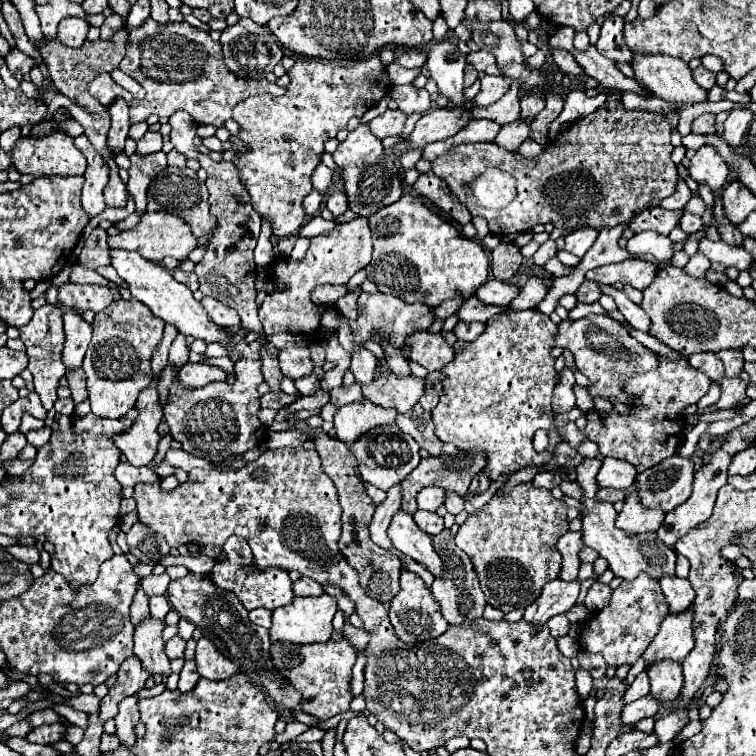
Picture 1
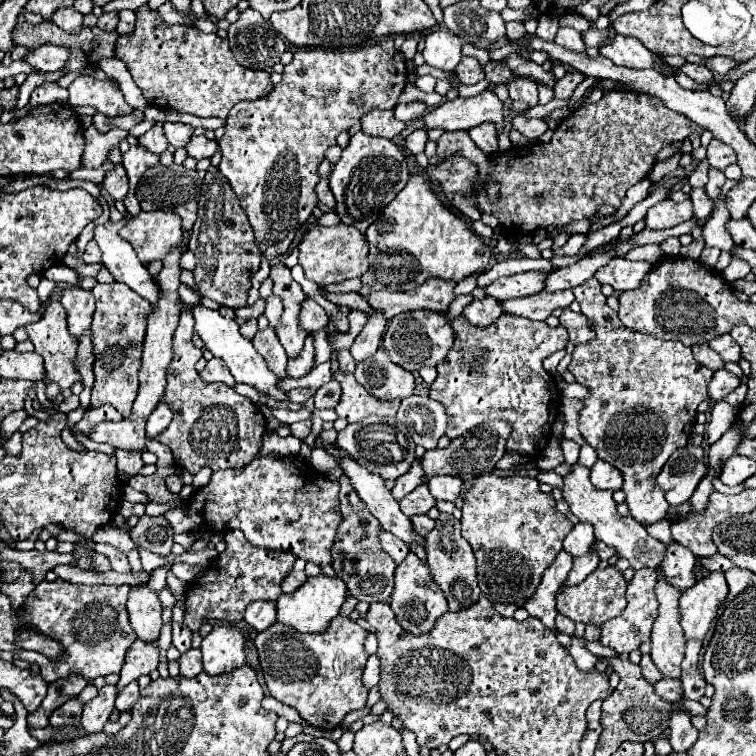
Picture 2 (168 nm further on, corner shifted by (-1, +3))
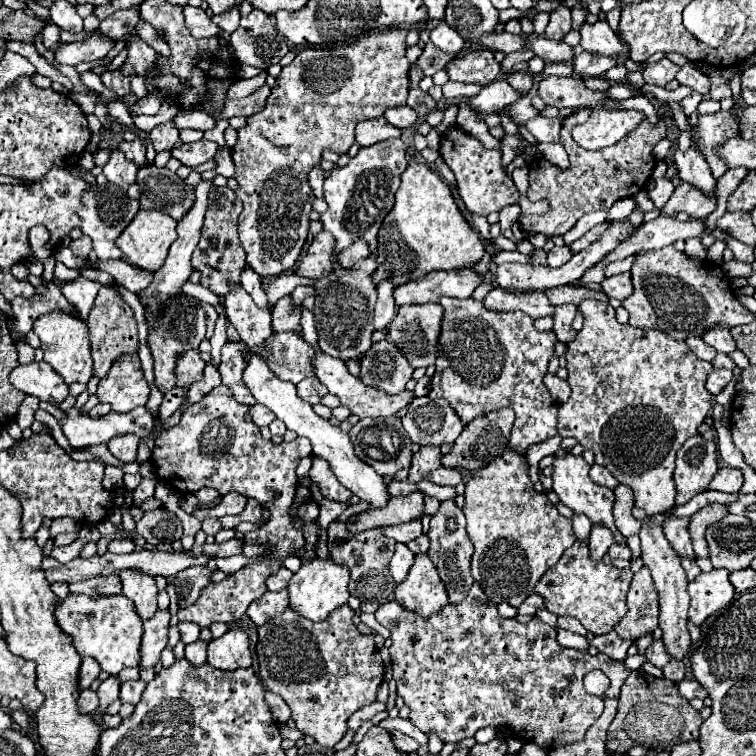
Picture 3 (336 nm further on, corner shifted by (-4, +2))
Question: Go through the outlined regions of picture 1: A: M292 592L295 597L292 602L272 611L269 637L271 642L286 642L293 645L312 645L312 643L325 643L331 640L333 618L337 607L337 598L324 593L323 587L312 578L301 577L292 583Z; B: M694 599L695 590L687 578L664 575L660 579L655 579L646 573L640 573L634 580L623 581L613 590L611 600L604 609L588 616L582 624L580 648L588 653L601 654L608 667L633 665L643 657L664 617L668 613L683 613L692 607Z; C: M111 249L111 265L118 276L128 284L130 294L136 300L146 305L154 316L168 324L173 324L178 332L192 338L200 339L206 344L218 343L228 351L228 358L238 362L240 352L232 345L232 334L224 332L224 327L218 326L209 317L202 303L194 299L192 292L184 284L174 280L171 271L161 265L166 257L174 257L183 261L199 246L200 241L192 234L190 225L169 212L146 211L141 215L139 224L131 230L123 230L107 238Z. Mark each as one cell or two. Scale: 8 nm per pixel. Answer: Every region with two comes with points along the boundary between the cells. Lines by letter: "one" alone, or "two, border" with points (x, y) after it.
A: two, border (323, 593), (309, 595), (295, 597)
B: two, border (659, 579), (659, 588), (665, 598), (669, 612)
C: two, border (111, 249), (122, 248), (132, 250), (140, 253), (149, 261), (160, 263)

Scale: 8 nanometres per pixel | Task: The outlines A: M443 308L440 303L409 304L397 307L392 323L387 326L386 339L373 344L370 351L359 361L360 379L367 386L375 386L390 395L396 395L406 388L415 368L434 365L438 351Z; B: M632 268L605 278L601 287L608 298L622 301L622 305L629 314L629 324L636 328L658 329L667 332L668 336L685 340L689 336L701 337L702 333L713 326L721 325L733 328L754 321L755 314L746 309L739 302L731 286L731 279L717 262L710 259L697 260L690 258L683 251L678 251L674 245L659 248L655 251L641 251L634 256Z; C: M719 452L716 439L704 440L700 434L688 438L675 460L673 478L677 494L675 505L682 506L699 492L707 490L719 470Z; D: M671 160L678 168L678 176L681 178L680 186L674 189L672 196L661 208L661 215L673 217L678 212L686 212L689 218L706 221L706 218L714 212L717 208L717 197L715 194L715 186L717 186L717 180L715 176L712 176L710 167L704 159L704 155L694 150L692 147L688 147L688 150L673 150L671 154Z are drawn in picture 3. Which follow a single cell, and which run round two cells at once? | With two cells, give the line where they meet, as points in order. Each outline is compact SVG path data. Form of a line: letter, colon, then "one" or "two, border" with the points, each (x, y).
A: two, border (386, 339), (390, 340), (407, 357), (407, 360), (414, 368)
B: two, border (629, 271), (633, 289), (629, 296), (622, 301)
C: one
D: two, border (682, 181), (687, 181), (705, 192), (714, 191)

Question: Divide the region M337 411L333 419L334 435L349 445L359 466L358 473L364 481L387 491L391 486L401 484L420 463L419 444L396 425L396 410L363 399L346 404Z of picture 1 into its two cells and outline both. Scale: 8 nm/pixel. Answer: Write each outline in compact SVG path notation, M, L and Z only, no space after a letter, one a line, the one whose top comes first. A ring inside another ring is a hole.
M368 399L351 402L337 410L334 419L334 435L345 445L352 445L362 433L368 433L382 425L394 424L397 411L372 404Z
M396 423L382 425L371 429L368 433L362 433L352 445L349 445L349 449L356 457L358 473L362 475L363 480L384 491L391 486L401 484L404 478L407 478L408 474L418 466L421 459L418 454L419 444L402 432Z

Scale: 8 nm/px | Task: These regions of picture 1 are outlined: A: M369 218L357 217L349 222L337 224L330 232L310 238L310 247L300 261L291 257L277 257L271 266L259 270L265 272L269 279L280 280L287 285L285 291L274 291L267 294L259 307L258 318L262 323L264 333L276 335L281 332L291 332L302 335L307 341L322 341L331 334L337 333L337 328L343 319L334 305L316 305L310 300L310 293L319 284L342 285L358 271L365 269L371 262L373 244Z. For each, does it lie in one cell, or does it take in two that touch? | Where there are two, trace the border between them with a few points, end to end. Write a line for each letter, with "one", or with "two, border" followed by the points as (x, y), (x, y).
A: one

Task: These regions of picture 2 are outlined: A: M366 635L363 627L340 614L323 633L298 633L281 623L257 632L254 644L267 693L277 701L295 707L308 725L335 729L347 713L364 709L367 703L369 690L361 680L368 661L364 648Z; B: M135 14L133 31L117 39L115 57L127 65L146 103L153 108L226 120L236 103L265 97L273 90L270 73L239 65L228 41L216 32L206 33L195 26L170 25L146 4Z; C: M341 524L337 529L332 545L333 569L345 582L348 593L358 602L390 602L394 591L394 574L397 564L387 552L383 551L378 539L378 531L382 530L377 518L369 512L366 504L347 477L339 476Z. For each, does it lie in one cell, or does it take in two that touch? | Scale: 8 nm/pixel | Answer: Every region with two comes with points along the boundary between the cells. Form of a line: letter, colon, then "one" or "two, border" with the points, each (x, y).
A: one
B: one
C: one

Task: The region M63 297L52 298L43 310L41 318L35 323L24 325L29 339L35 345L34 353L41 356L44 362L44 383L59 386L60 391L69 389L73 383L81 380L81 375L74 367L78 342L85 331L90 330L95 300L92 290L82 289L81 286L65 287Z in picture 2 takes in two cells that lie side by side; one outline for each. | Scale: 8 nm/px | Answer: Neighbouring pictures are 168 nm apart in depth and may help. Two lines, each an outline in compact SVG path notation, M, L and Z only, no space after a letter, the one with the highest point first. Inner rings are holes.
M81 286L65 287L63 297L59 296L61 306L66 312L69 333L75 340L80 340L85 331L90 330L95 300L92 290L82 289Z
M52 298L47 305L47 308L43 310L41 318L35 323L29 323L24 325L26 332L29 335L29 339L35 345L34 353L41 356L42 362L44 362L44 383L54 384L59 386L60 391L69 389L73 383L77 383L81 380L81 375L74 367L74 361L76 352L78 349L78 340L71 337L66 320L66 312L63 306L61 306L59 298Z

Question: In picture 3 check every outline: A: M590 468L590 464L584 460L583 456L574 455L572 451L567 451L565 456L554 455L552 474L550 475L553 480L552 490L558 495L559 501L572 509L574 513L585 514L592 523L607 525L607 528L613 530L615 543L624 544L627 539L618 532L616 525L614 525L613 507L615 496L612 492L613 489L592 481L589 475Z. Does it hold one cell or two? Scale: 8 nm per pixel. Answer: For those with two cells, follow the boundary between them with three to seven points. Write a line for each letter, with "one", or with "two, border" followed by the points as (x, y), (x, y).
A: one

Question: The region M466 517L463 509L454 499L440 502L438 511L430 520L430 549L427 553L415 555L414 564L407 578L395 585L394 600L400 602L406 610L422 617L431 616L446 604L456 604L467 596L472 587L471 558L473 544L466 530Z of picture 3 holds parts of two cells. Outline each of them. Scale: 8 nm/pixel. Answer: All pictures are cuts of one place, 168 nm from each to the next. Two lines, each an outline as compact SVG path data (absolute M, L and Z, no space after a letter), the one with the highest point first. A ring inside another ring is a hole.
M454 499L440 502L438 511L430 520L430 531L427 534L430 540L428 556L436 565L437 572L444 582L449 603L456 604L467 596L472 587L471 558L473 556L473 544L466 530L466 517L463 509L458 507Z
M428 553L415 555L407 578L395 585L394 600L422 617L431 616L449 604L445 584Z

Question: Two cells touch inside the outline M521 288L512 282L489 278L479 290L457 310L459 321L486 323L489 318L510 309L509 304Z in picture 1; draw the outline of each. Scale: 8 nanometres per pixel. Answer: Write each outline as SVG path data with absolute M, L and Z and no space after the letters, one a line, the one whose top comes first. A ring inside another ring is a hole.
M489 278L479 290L475 290L474 295L478 297L483 304L508 307L512 300L519 294L521 288L512 284L512 282L503 282L501 280Z
M471 295L466 302L457 310L457 316L459 321L462 322L481 322L486 323L489 318L496 316L498 313L505 312L509 310L508 307L500 307L496 305L483 304L482 301L476 297L476 295Z

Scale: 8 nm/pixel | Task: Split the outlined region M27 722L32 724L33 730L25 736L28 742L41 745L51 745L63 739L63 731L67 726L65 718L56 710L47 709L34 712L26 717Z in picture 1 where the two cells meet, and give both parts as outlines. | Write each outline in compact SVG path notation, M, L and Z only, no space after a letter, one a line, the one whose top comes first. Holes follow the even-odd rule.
M47 709L47 710L41 710L38 712L34 712L33 714L30 714L30 716L26 717L27 722L30 722L32 724L32 727L39 727L43 726L45 724L53 724L53 723L59 723L59 722L65 722L65 718L60 716L56 710L53 709Z
M66 722L53 724L45 724L39 727L33 727L33 730L25 736L28 742L33 742L41 745L51 745L63 739L63 731L67 726Z

